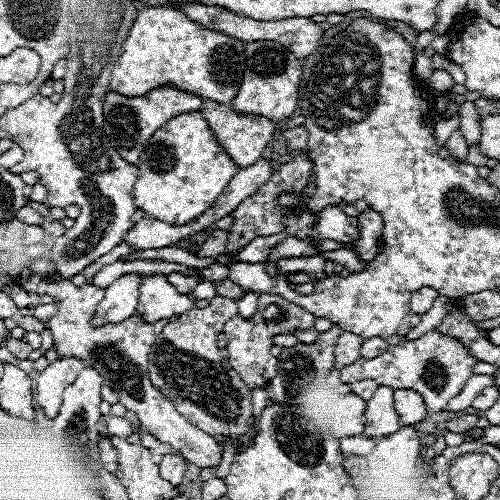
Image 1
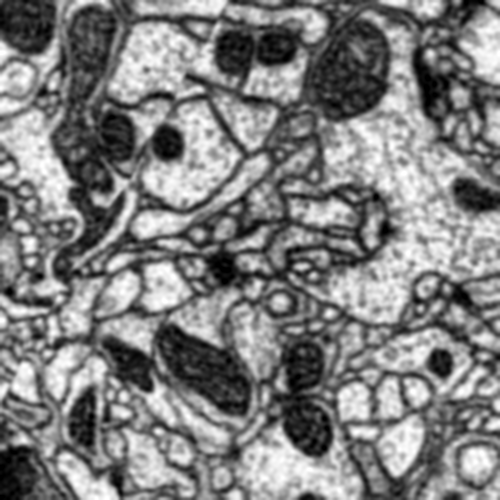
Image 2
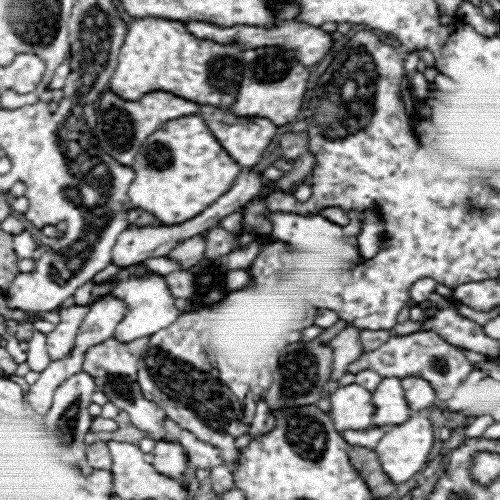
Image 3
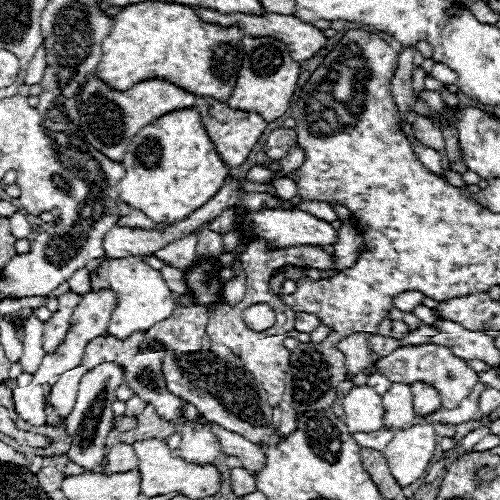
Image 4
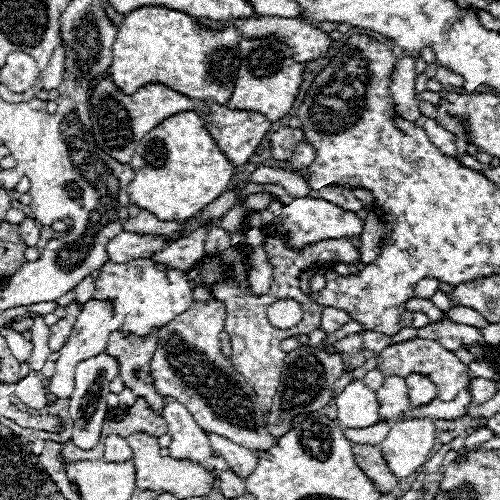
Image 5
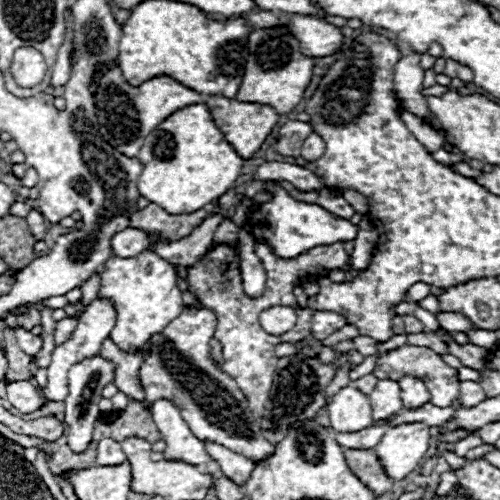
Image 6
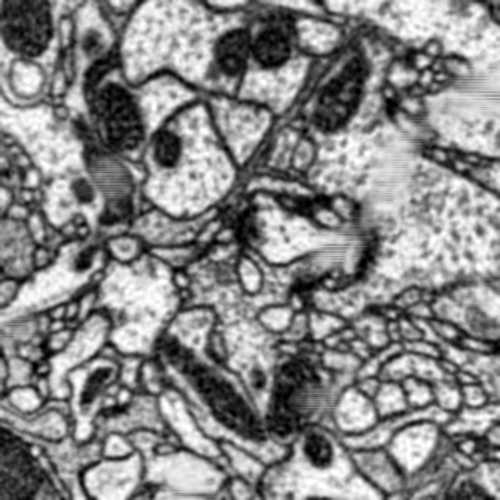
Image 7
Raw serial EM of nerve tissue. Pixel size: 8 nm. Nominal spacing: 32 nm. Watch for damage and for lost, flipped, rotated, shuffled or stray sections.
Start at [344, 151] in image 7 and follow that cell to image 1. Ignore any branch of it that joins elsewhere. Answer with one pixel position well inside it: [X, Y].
[445, 228]

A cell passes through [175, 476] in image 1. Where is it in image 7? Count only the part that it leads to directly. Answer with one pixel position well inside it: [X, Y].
[173, 407]

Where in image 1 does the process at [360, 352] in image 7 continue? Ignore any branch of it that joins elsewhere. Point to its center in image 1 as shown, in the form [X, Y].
[372, 348]

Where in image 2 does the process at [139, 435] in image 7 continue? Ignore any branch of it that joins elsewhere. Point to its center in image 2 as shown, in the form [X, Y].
[147, 466]

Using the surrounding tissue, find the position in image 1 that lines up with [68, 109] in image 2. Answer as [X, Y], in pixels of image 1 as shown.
[74, 97]

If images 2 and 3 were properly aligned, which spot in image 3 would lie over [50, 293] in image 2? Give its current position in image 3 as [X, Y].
[47, 298]

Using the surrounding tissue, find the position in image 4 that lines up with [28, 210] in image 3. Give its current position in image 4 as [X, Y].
[22, 195]

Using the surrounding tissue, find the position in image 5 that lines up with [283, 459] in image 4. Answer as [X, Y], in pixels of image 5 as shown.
[270, 460]

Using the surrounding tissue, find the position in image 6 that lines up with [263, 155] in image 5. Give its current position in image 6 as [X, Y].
[270, 150]

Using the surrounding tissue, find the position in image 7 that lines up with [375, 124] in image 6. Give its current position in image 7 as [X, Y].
[367, 126]

